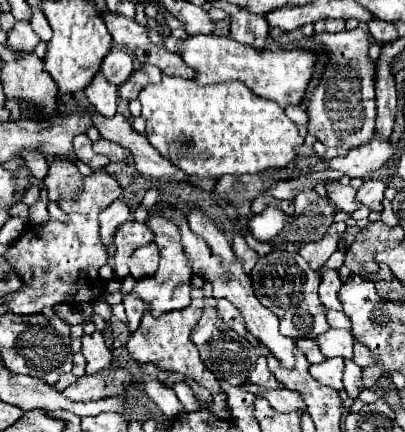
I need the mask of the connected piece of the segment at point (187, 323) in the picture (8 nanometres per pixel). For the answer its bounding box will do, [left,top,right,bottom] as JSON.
[126,288,222,396]

